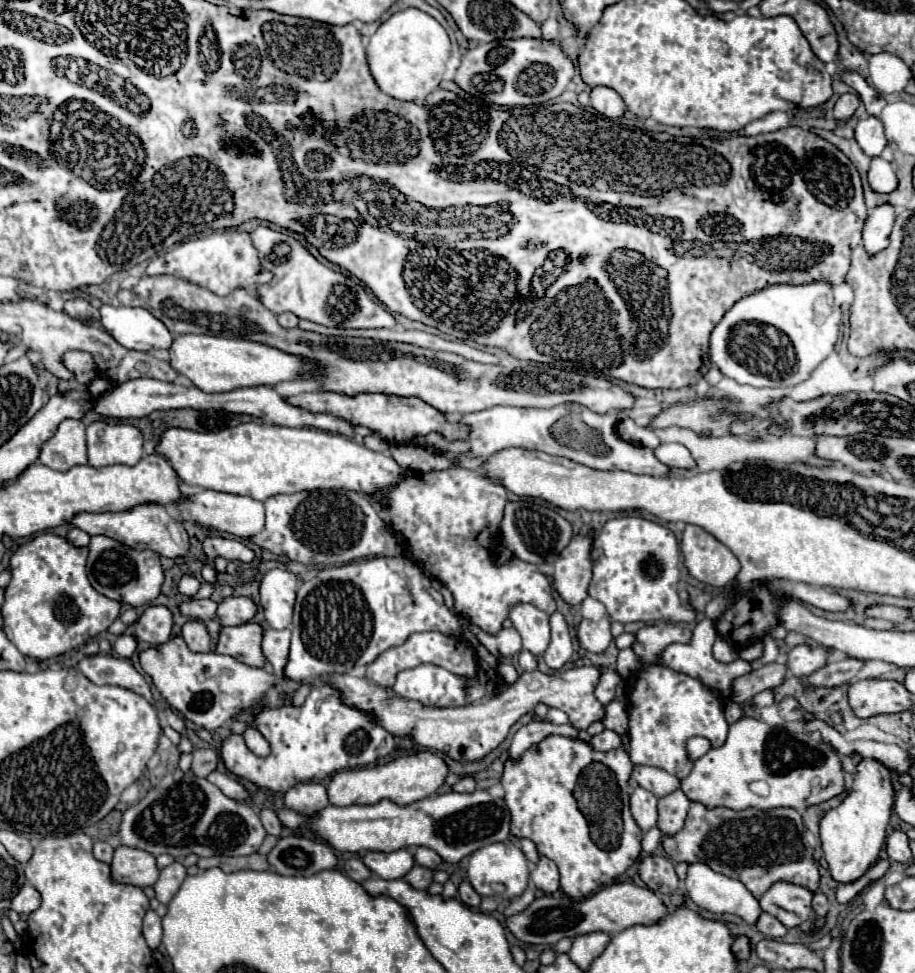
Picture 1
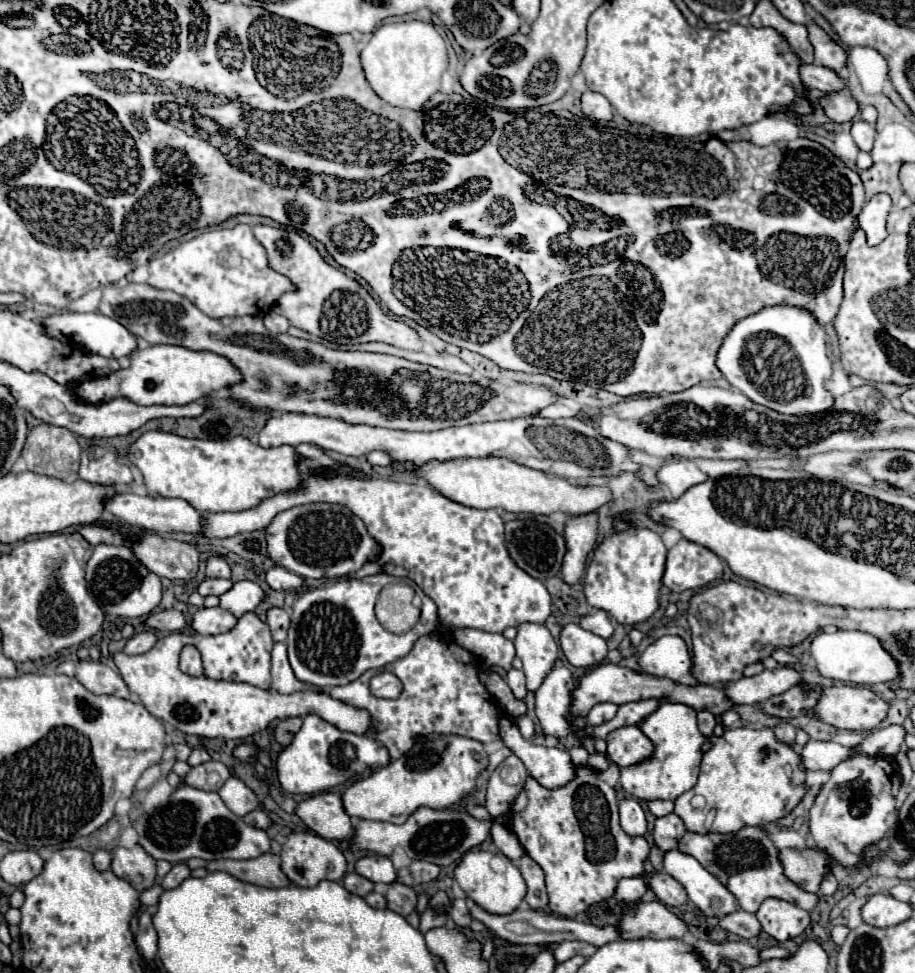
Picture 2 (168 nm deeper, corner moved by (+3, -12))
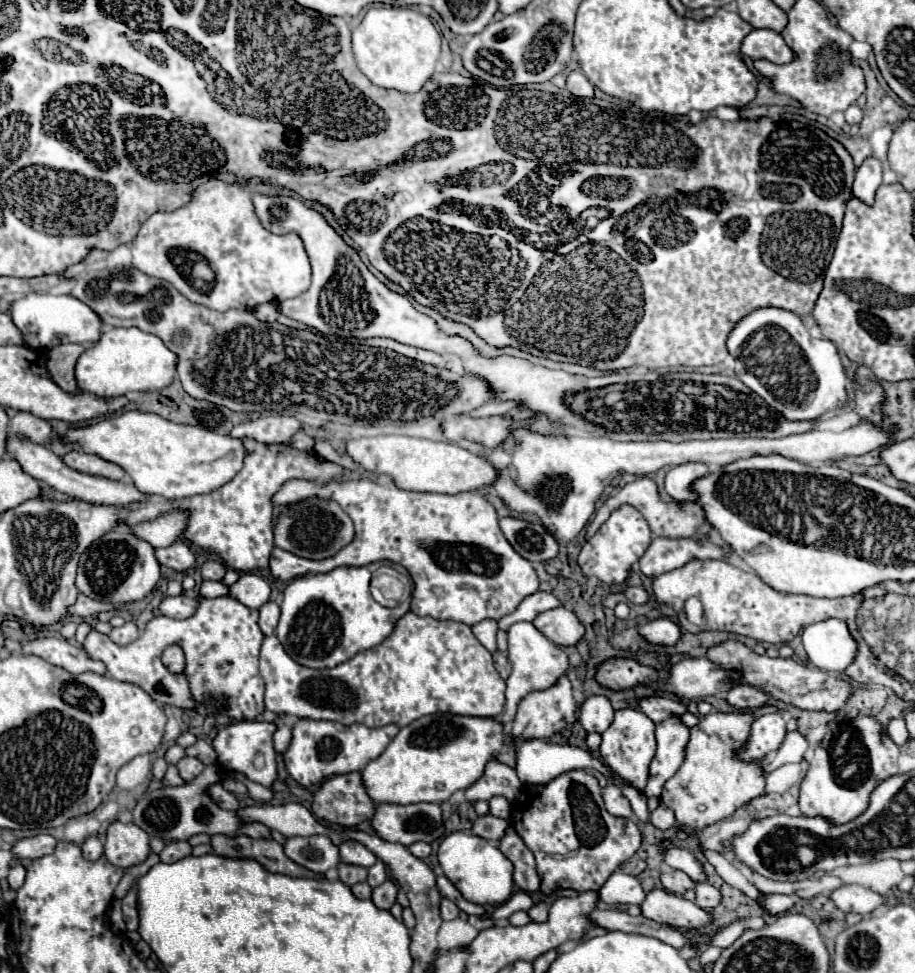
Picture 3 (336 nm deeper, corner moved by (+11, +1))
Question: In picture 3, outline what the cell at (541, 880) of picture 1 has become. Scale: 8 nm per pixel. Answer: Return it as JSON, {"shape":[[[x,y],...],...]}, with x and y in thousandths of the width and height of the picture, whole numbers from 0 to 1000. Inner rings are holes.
{"shape":[[[557,850],[546,864],[546,875],[560,885],[562,889],[562,908],[575,916],[584,918],[590,914],[590,901],[586,897],[586,885],[581,875],[573,868],[566,856]]]}

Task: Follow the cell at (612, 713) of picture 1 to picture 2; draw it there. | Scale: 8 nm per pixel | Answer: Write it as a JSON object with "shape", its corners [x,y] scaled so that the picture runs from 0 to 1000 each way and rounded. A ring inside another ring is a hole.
{"shape":[[[682,746],[664,754],[664,781],[678,789],[699,785],[715,775],[713,761],[697,746]]]}

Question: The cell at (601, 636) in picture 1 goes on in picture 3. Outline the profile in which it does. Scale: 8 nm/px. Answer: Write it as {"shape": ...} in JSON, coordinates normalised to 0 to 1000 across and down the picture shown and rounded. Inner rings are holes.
{"shape":[[[610,624],[610,626],[601,626],[601,628],[590,630],[584,636],[584,642],[603,661],[608,661],[612,665],[630,663],[632,659],[638,657],[638,651],[640,651],[640,644],[630,634],[630,630],[623,628],[623,626],[619,626],[619,624]]]}

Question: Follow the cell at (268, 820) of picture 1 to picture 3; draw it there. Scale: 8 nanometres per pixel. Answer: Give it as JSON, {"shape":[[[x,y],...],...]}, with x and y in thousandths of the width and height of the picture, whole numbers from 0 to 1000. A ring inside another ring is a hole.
{"shape":[[[236,805],[234,809],[230,809],[230,817],[232,817],[232,821],[234,821],[243,831],[249,831],[249,834],[260,834],[260,831],[262,831],[262,823],[260,823],[251,813],[247,813],[240,805]]]}

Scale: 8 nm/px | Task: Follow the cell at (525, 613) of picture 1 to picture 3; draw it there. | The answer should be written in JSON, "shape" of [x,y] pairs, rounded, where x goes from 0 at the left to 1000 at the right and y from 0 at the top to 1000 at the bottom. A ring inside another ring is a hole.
{"shape":[[[562,640],[555,646],[555,675],[560,681],[560,692],[553,698],[553,731],[544,737],[549,745],[560,743],[566,720],[584,708],[601,706],[612,694],[621,690],[621,673],[605,663],[592,649],[584,644],[584,640]]]}

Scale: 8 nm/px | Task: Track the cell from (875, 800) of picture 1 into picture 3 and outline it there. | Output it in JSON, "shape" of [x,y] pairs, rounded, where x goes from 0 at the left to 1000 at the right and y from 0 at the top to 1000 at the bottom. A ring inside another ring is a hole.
{"shape":[[[938,735],[929,741],[907,743],[907,751],[892,768],[890,780],[874,807],[874,834],[881,840],[898,840],[909,848],[922,848],[942,838],[953,813],[966,801],[981,797],[981,766],[953,737]]]}

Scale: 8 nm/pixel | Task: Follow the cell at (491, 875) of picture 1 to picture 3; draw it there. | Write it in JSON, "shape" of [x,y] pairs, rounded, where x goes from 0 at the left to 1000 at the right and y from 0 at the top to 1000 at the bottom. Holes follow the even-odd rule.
{"shape":[[[507,854],[490,858],[481,866],[479,885],[481,885],[481,891],[485,893],[487,901],[516,928],[522,928],[522,930],[551,928],[560,920],[560,912],[562,912],[562,905],[560,905],[562,891],[560,891],[560,887],[555,885],[555,881],[551,881],[551,877],[542,868],[533,866],[531,862],[527,862],[522,858],[507,856]]]}

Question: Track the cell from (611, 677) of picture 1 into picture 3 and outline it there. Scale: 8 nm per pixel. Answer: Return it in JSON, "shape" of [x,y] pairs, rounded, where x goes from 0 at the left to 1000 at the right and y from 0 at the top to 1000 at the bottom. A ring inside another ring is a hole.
{"shape":[[[647,714],[636,723],[632,741],[643,753],[647,751],[658,753],[662,751],[662,747],[667,747],[669,737],[671,737],[671,729],[669,729],[667,718],[660,714]]]}

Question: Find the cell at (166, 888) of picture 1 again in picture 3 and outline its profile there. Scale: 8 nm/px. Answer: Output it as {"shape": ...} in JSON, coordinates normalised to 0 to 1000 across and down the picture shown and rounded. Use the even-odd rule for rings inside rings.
{"shape":[[[199,864],[199,866],[184,866],[179,871],[179,875],[175,877],[175,885],[177,887],[192,887],[192,885],[205,881],[208,875],[210,875],[210,871],[203,864]]]}

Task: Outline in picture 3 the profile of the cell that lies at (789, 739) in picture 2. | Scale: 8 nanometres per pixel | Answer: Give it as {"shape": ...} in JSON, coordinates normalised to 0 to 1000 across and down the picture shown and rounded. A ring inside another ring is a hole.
{"shape":[[[852,733],[833,735],[822,743],[822,755],[817,768],[807,774],[811,782],[831,782],[839,774],[848,772],[859,755],[859,743]]]}

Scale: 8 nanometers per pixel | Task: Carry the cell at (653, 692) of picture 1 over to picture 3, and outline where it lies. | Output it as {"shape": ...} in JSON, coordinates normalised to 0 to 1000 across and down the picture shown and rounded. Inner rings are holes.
{"shape":[[[732,735],[717,745],[717,776],[710,784],[708,807],[704,809],[706,819],[719,819],[726,805],[743,790],[750,778],[750,766],[754,762],[754,749],[745,743],[743,735]]]}

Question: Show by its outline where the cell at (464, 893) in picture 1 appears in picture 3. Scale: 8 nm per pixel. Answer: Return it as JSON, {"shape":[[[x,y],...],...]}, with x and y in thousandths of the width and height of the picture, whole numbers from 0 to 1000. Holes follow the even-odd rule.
{"shape":[[[485,922],[483,928],[481,928],[481,938],[483,938],[483,945],[498,945],[501,938],[503,938],[503,934],[498,932],[496,926],[492,926],[492,924]]]}

